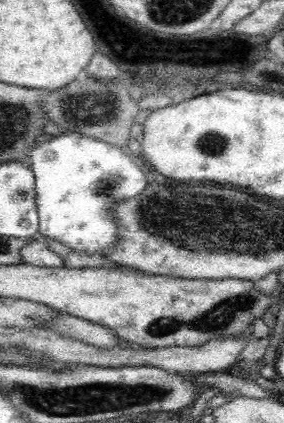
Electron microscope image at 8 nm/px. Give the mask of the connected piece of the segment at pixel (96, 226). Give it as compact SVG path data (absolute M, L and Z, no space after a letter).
M69 132L38 142L29 151L29 161L35 176L39 233L79 253L103 258L113 250L119 234L111 209L125 199L137 197L147 187L140 160L107 142Z

